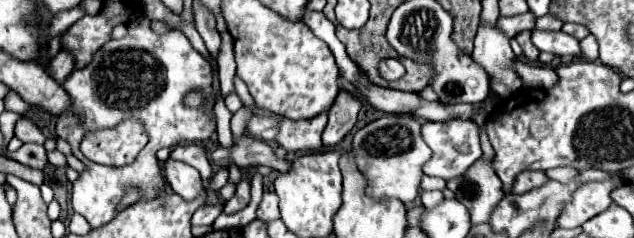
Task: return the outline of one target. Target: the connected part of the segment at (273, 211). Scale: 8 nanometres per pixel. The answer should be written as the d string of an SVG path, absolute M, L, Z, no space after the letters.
M264 192L262 202L258 206L258 218L262 222L272 222L280 218L280 210L278 210L278 196L274 192Z

